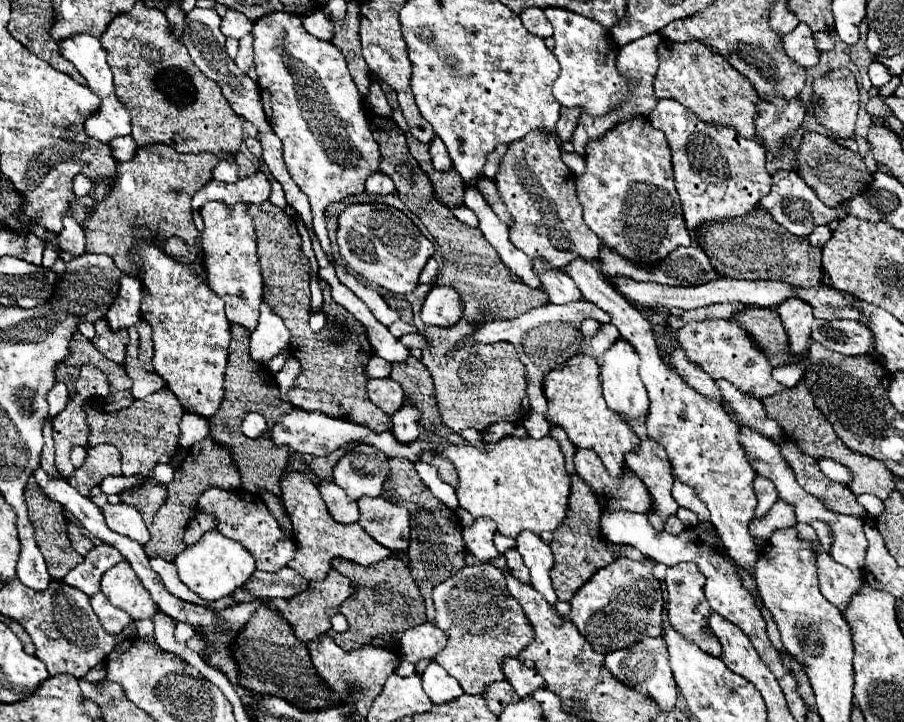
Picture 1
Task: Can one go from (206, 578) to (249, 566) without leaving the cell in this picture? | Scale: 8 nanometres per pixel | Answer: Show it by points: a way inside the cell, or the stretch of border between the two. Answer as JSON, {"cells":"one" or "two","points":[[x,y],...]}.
{"cells":"one","points":[[225,562]]}

